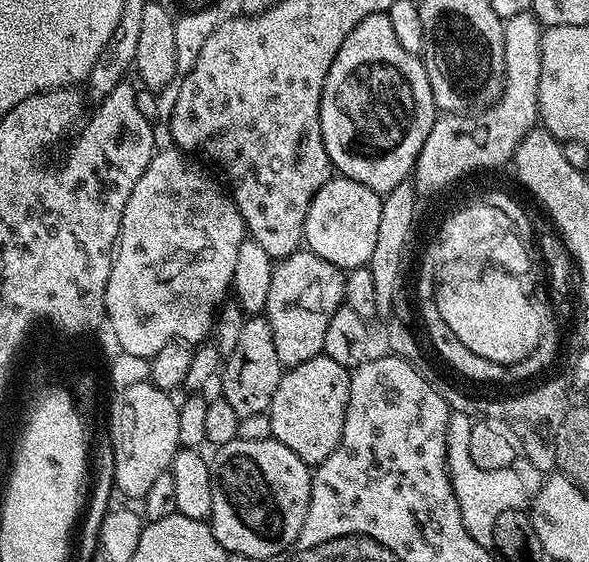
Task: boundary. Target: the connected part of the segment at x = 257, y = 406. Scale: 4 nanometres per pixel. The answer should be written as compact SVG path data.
M250 315L239 330L239 339L235 342L235 350L224 357L223 367L219 372L220 396L229 403L235 414L263 414L271 406L271 398L275 398L275 386L279 386L283 365L279 362L279 354L275 350L275 334L271 334L271 326L264 315Z

